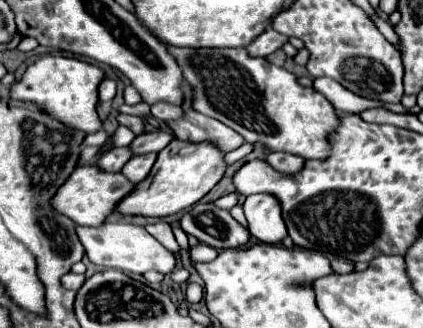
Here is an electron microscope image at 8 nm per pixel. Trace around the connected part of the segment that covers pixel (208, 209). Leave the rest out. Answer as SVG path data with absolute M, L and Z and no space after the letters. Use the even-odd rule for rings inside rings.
M195 204L181 218L185 234L217 250L241 248L249 240L249 232L225 210L215 204Z

